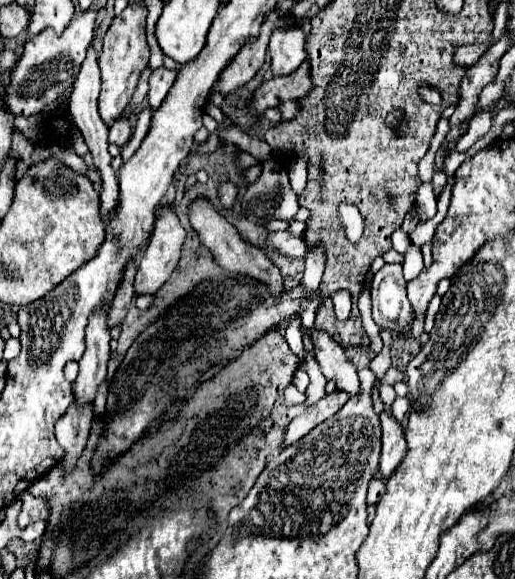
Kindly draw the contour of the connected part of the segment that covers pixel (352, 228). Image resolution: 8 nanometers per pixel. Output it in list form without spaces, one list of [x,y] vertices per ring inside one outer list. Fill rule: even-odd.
[[[342,203],[339,206],[339,216],[346,238],[352,243],[356,243],[361,238],[365,226],[359,210],[352,204]]]

